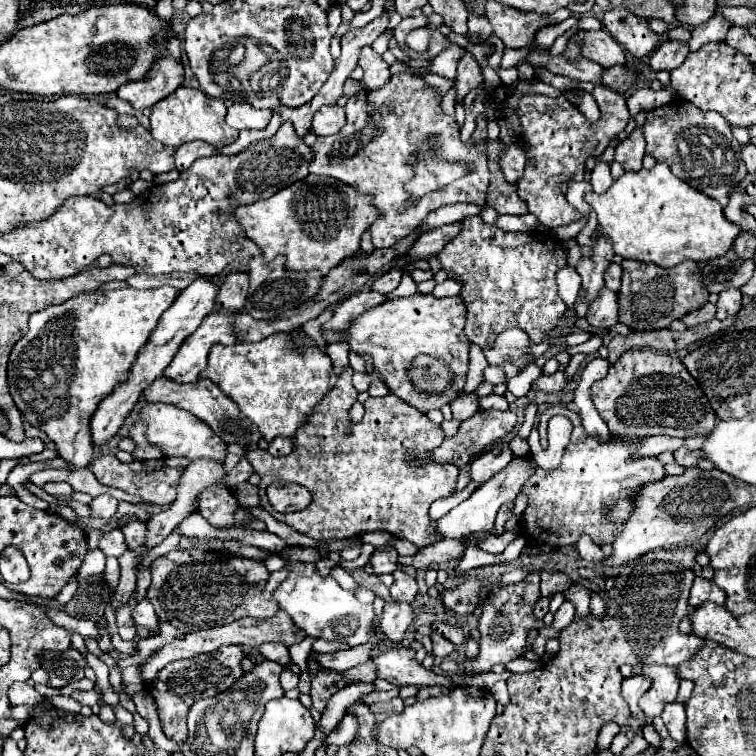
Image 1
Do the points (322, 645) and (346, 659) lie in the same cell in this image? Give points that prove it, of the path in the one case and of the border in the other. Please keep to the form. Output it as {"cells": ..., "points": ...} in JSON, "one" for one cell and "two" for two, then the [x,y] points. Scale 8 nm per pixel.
{"cells":"two","points":[[312,651],[320,653],[333,653],[337,650],[347,649],[350,647]]}

